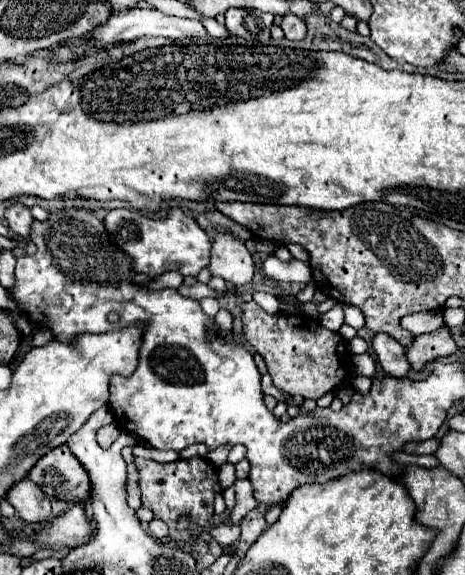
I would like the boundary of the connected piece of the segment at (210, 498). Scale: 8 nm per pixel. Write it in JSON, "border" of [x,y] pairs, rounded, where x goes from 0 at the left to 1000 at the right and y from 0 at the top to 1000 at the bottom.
{"border":[[[288,797],[288,807],[297,814],[301,835],[297,849],[305,856],[305,880],[323,883],[331,890],[331,901],[348,904],[366,918],[366,936],[378,943],[409,943],[417,932],[413,925],[383,925],[378,922],[378,901],[387,894],[404,894],[417,908],[417,915],[439,918],[452,901],[460,897],[460,863],[477,852],[469,838],[469,817],[439,797],[409,797],[409,800],[378,800],[366,807],[344,807],[314,797]]]}

